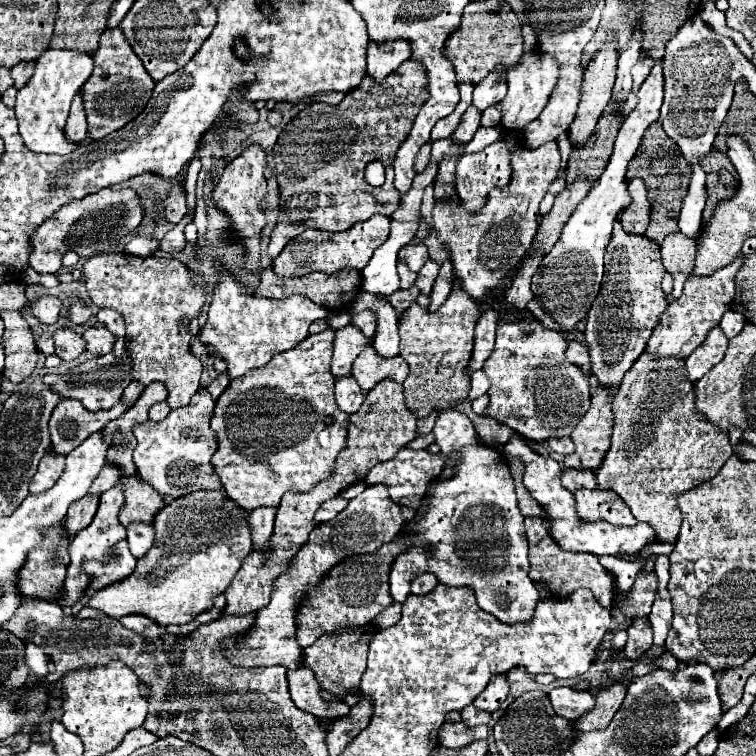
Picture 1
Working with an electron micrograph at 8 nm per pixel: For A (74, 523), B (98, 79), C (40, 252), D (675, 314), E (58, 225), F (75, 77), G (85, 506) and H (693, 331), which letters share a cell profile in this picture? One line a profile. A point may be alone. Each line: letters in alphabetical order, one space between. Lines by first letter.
A G
B
C E
D H
F

